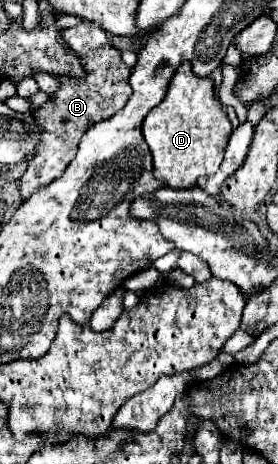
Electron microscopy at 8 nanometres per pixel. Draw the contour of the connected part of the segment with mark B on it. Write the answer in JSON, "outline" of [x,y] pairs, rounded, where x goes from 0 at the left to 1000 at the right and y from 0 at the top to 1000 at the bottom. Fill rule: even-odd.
{"outline":[[[291,45],[270,58],[248,58],[227,67],[227,93],[277,119],[291,144],[306,149],[306,166],[255,166],[255,162],[219,162],[212,166],[212,192],[183,200],[183,218],[155,222],[140,239],[119,244],[126,265],[155,278],[147,287],[147,308],[133,313],[133,330],[119,347],[104,351],[90,377],[76,381],[76,425],[97,429],[112,412],[140,407],[147,399],[183,394],[198,381],[227,377],[234,360],[277,330],[284,300],[299,287],[371,261],[414,248],[464,213],[471,188],[464,188],[464,144],[442,136],[435,114],[399,101],[385,71],[371,58],[327,50],[327,45]]]}

